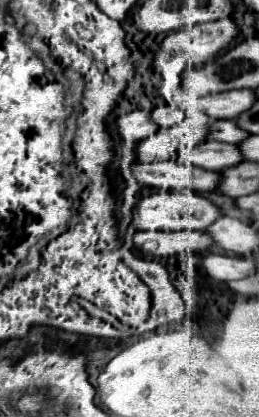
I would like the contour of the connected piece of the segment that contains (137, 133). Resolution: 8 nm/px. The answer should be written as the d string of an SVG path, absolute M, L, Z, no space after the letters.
M132 110L128 114L118 116L114 120L114 128L116 128L116 134L126 142L142 140L158 130L158 126L148 118L148 114L144 110Z

